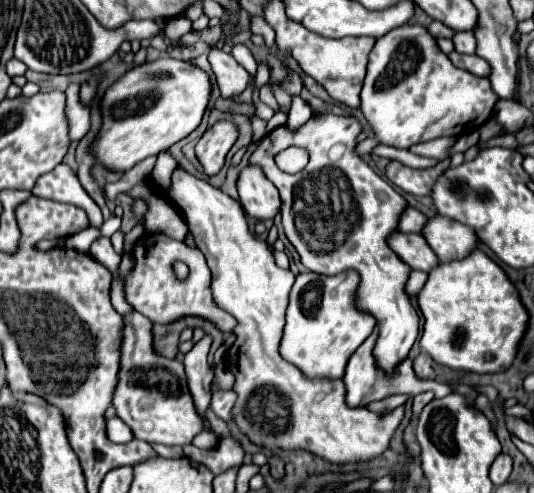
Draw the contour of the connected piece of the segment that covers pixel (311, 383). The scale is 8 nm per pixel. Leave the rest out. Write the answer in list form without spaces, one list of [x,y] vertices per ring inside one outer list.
[[[181,166],[173,170],[167,190],[157,186],[151,176],[147,180],[153,184],[157,196],[165,196],[165,200],[185,216],[197,248],[207,258],[217,306],[237,318],[237,340],[225,354],[225,368],[235,376],[233,390],[239,398],[233,416],[239,430],[247,434],[249,440],[267,446],[269,450],[303,448],[337,464],[379,456],[389,446],[389,440],[403,418],[403,406],[385,416],[369,412],[363,406],[353,408],[345,400],[343,378],[305,380],[305,374],[281,356],[279,342],[285,328],[287,296],[295,276],[291,270],[279,268],[267,242],[257,240],[249,232],[239,200],[189,174]]]

